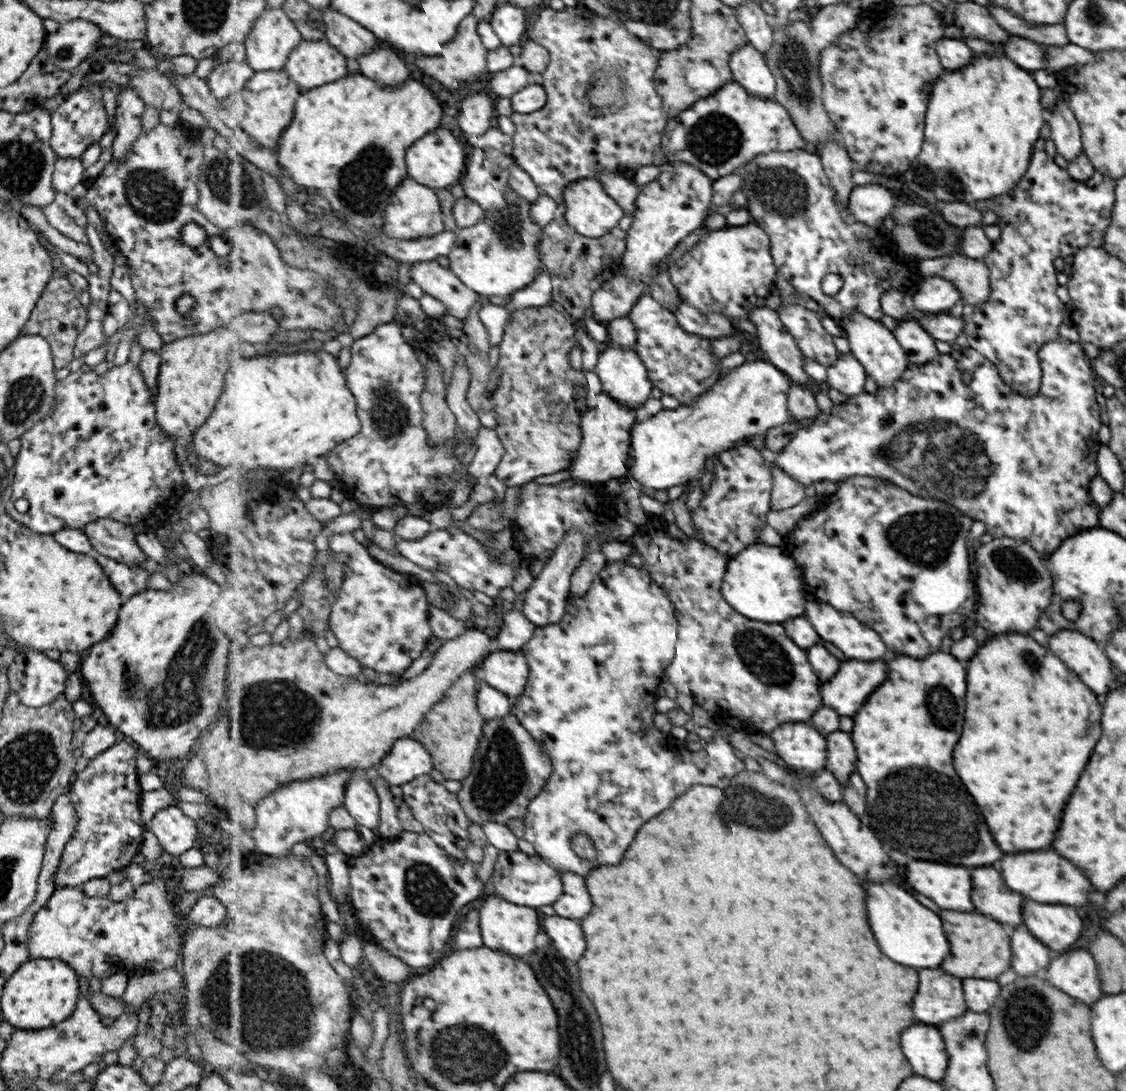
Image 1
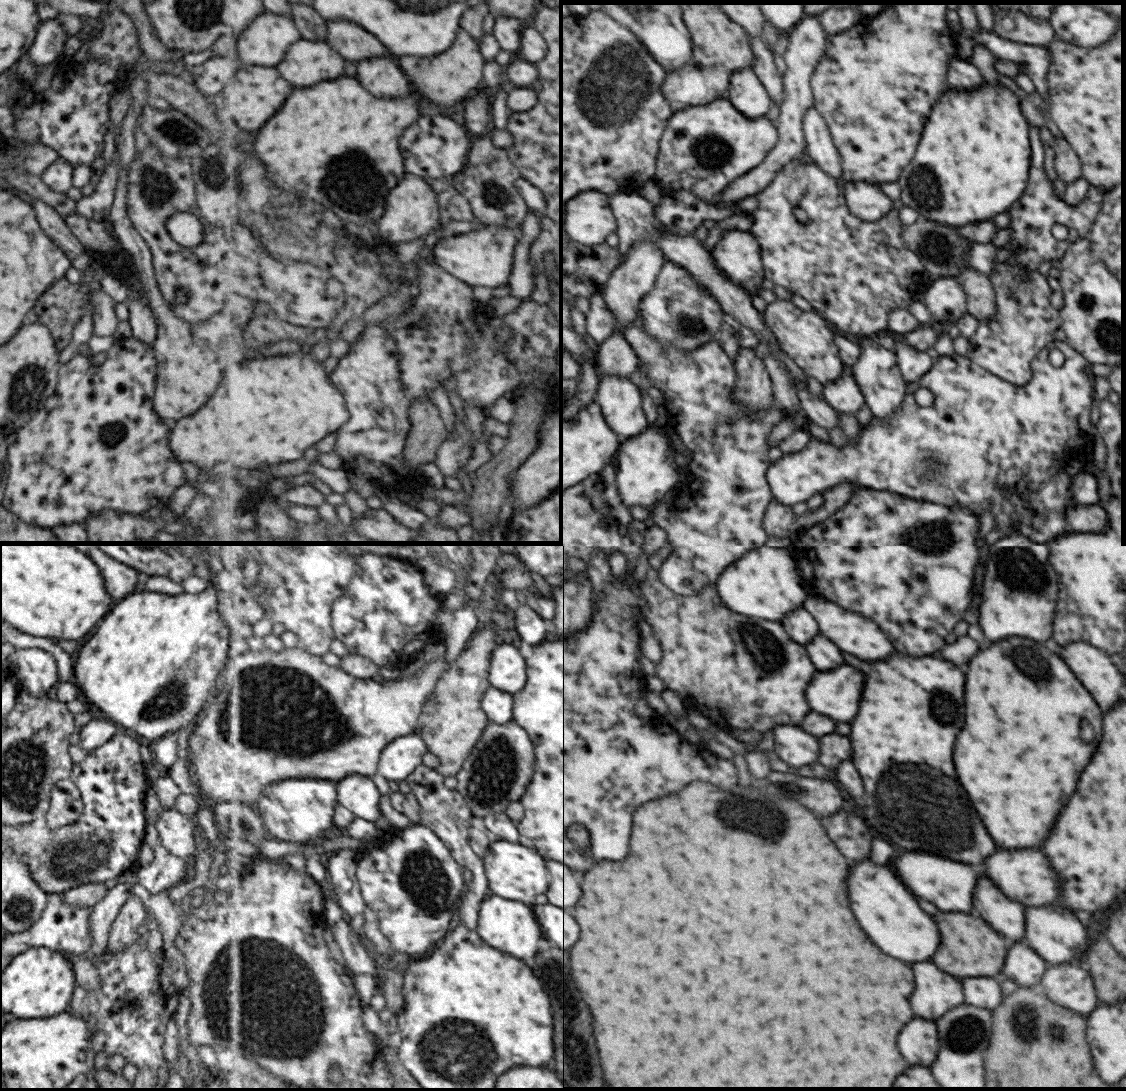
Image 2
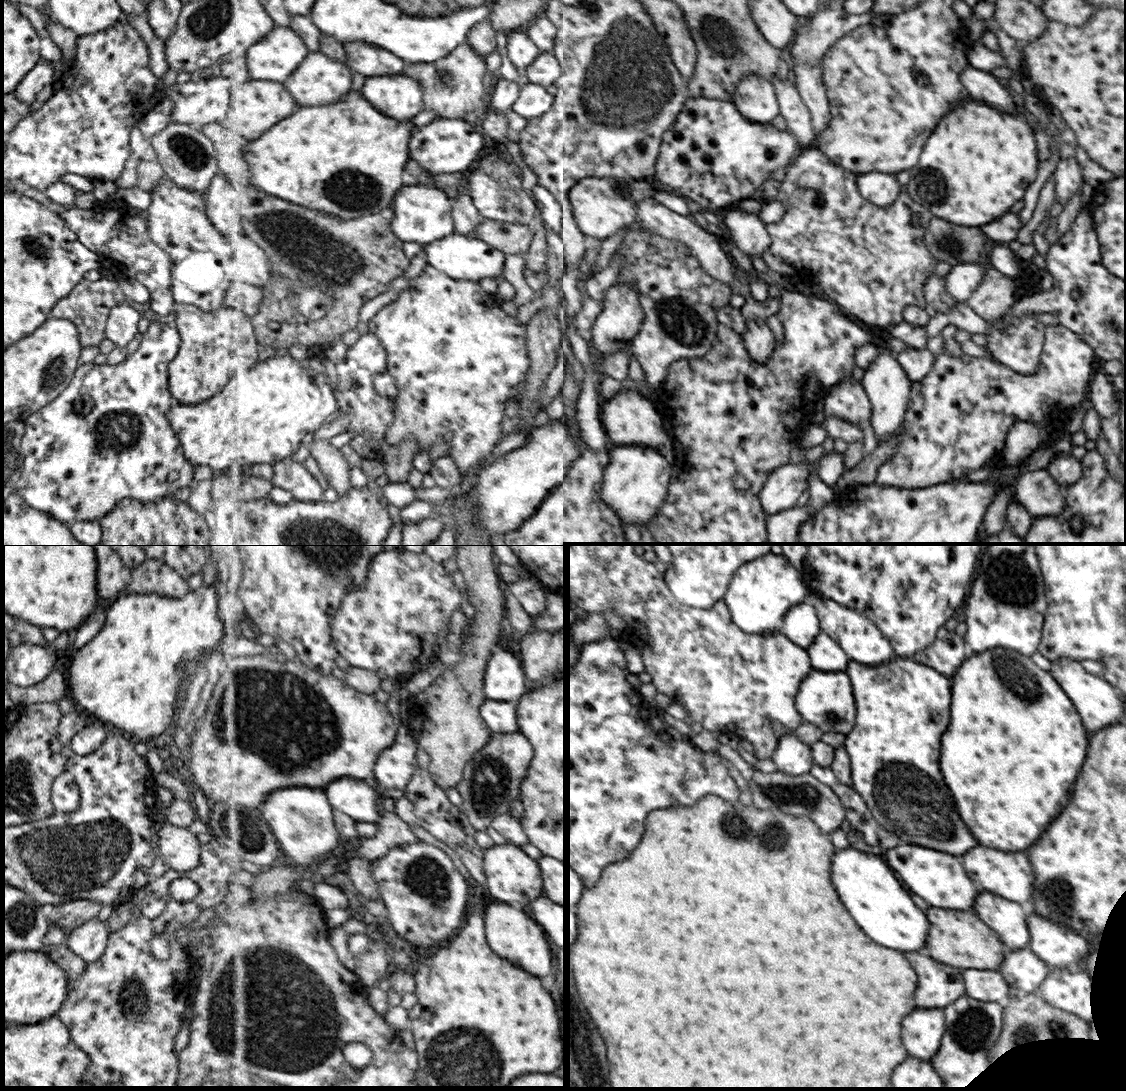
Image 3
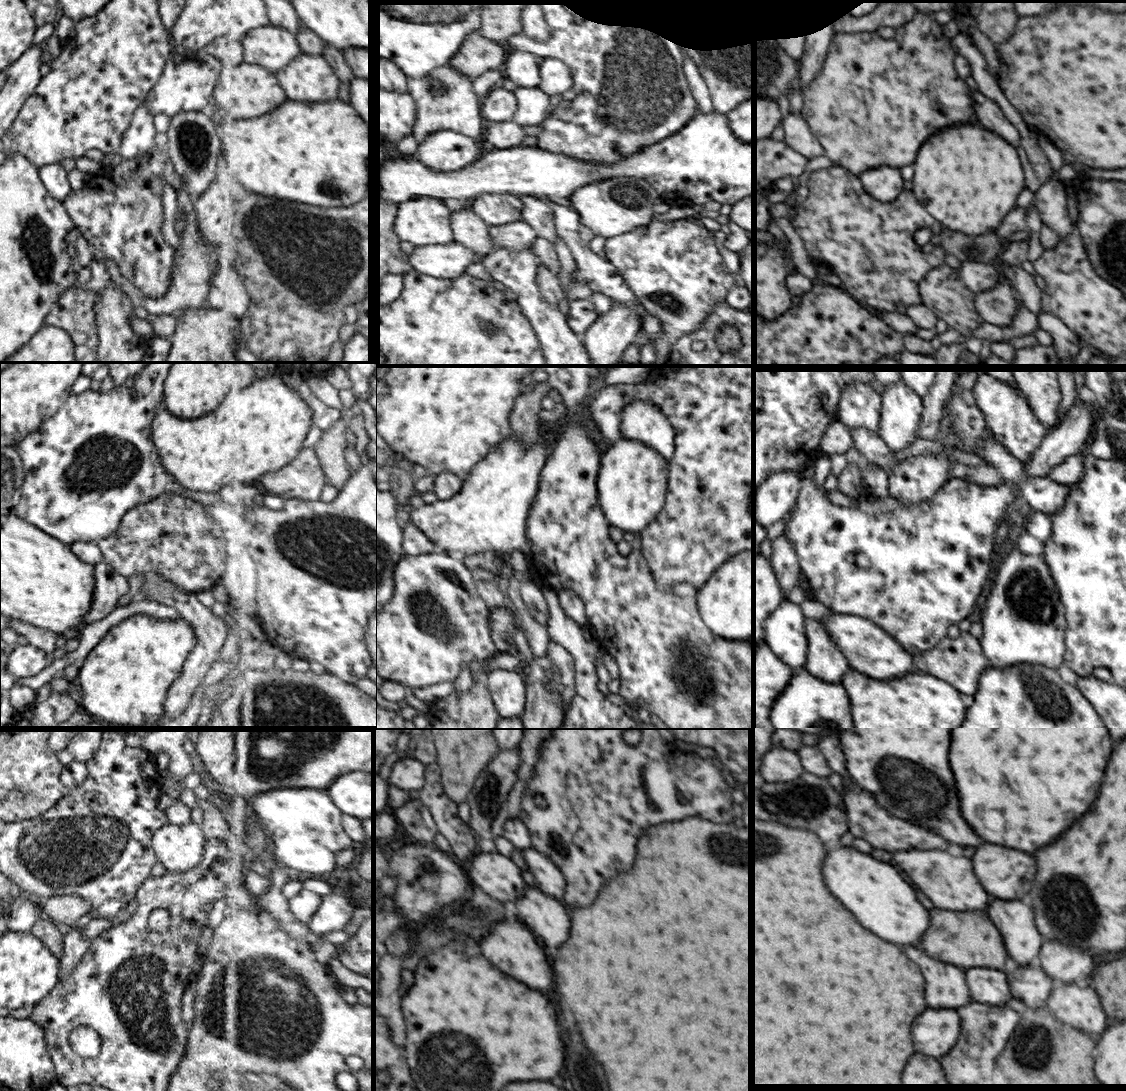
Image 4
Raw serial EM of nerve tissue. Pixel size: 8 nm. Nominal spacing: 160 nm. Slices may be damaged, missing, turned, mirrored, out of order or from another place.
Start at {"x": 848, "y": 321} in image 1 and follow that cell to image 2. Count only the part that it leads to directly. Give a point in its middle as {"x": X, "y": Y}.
{"x": 877, "y": 372}

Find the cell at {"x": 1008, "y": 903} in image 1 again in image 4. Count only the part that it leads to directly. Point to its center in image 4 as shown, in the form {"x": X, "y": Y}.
{"x": 1014, "y": 917}

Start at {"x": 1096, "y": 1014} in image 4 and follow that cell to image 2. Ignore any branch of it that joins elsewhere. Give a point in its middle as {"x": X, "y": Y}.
{"x": 1073, "y": 987}

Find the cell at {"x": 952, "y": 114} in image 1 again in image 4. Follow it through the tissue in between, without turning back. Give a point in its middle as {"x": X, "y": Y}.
{"x": 967, "y": 177}

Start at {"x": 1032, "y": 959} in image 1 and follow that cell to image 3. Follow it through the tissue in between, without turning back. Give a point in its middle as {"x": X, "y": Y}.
{"x": 1025, "y": 970}

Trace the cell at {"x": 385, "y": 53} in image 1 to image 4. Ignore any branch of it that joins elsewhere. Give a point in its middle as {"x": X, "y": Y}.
{"x": 393, "y": 114}

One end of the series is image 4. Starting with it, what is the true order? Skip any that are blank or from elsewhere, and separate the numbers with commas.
4, 3, 2, 1

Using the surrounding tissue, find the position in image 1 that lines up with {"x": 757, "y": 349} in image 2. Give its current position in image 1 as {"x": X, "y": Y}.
{"x": 760, "y": 339}

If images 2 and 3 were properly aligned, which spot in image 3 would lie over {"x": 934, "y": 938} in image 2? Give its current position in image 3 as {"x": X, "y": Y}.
{"x": 938, "y": 936}

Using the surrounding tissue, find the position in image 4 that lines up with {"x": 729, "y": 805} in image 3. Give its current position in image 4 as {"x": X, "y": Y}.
{"x": 717, "y": 818}

